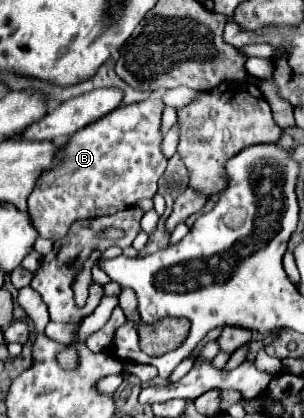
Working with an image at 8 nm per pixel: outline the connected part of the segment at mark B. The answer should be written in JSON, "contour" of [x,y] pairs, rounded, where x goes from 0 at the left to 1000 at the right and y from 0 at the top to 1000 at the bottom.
{"contour":[[[477,237],[385,256],[227,328],[181,371],[174,400],[135,414],[89,476],[95,514],[128,567],[194,577],[247,529],[372,514],[516,462],[516,433],[549,400],[549,380],[523,356],[530,270],[530,242]]]}

